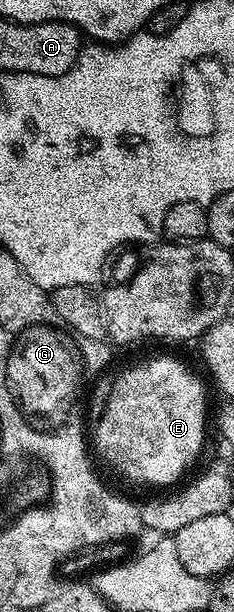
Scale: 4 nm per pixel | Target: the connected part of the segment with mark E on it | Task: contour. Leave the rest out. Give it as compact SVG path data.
M154 357L128 368L113 383L92 443L128 480L170 485L194 463L204 445L206 395L201 381L178 359Z

